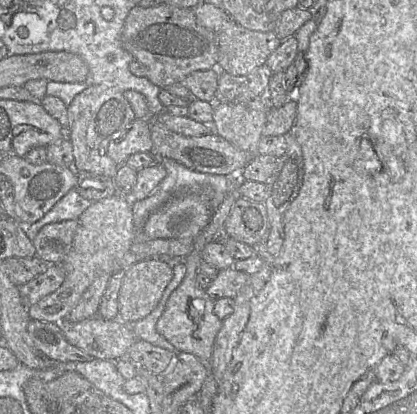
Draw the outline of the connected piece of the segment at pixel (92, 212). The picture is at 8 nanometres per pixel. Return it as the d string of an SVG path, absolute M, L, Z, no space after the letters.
M116 194L92 203L78 218L70 250L60 262L65 271L62 285L28 308L32 320L60 323L79 303L83 293L102 273L115 273L115 263L130 250L136 237L131 200Z

